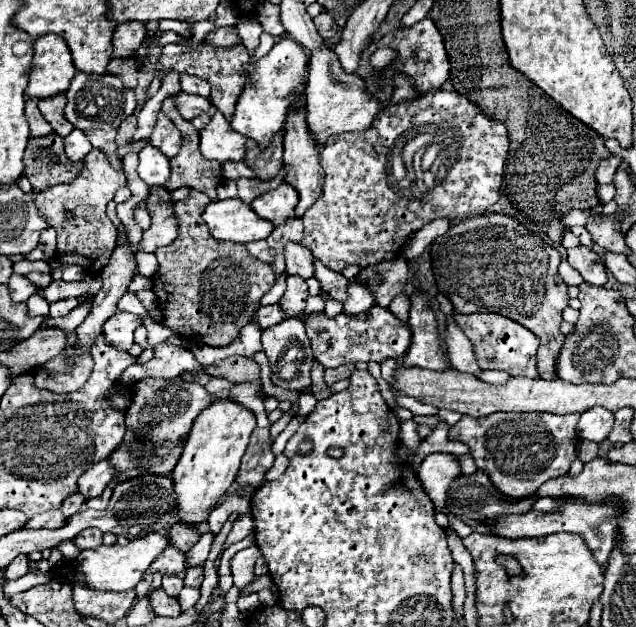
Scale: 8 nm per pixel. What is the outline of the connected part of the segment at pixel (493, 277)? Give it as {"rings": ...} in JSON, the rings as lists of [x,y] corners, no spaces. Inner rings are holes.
{"rings":[[[486,212],[452,226],[430,246],[436,286],[454,304],[454,310],[460,314],[496,312],[534,332],[542,342],[536,368],[546,380],[556,378],[556,358],[566,338],[560,332],[562,310],[568,306],[568,286],[558,276],[562,256],[554,236],[532,234],[506,214]]]}

